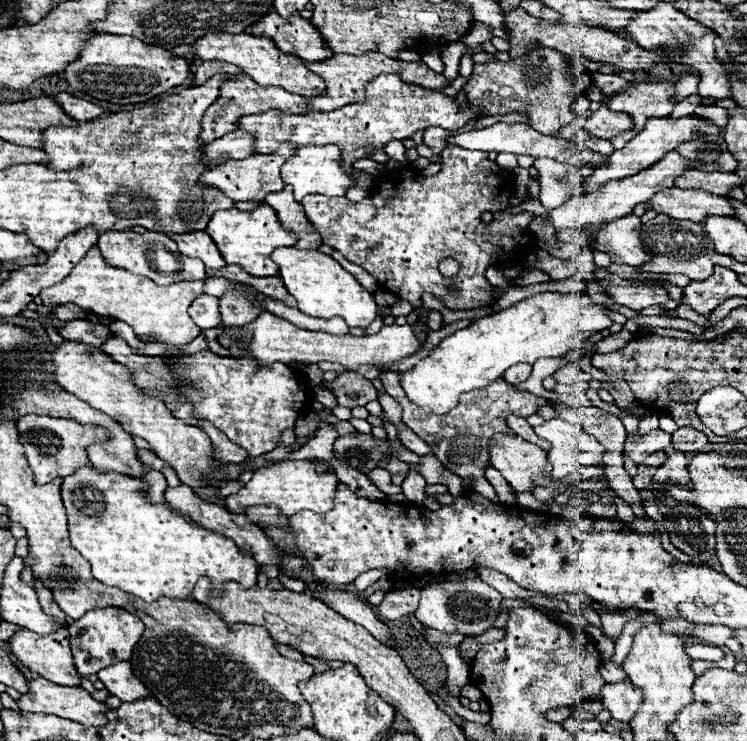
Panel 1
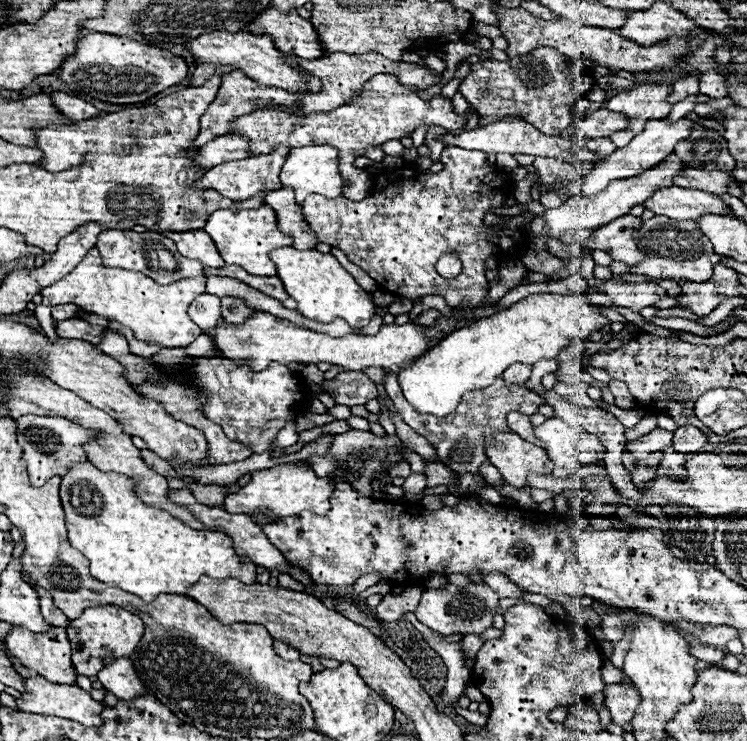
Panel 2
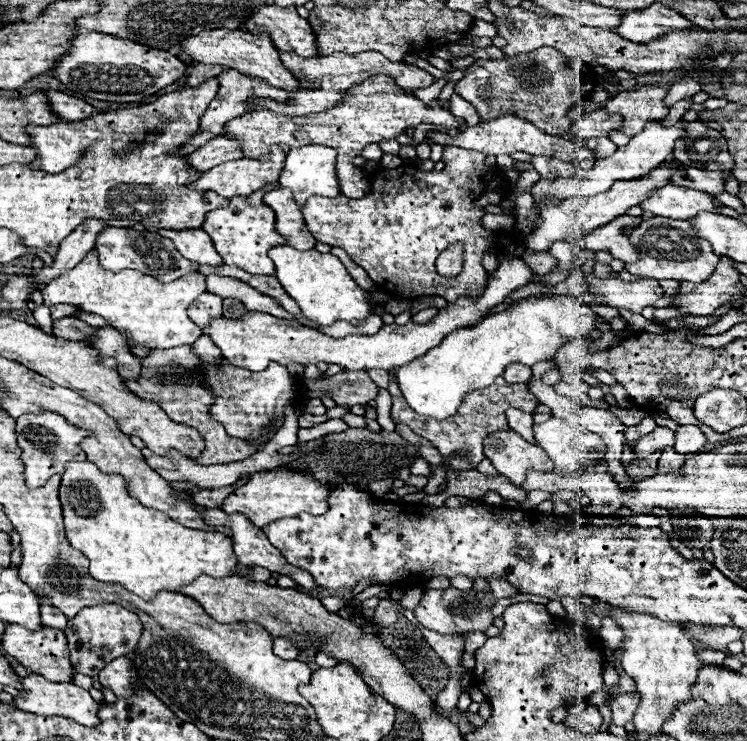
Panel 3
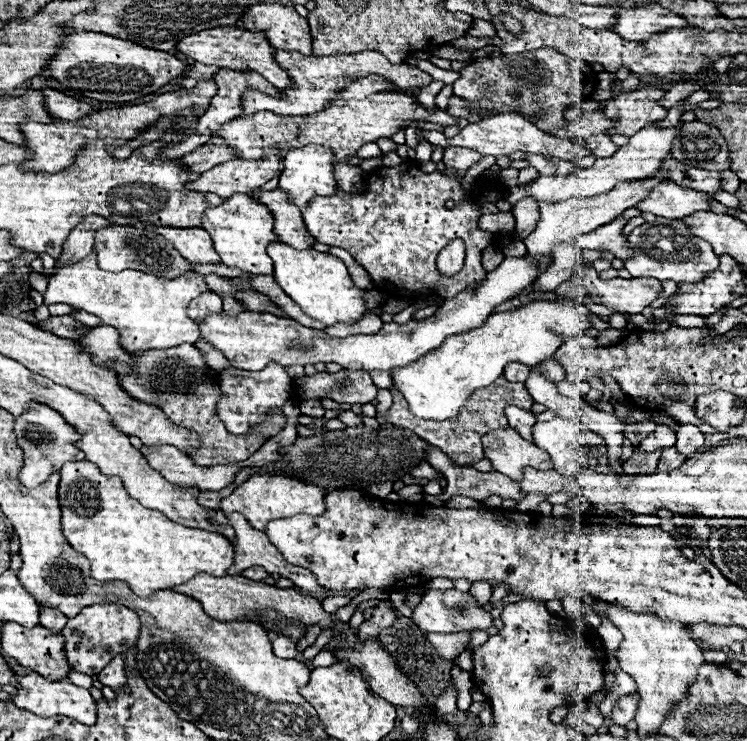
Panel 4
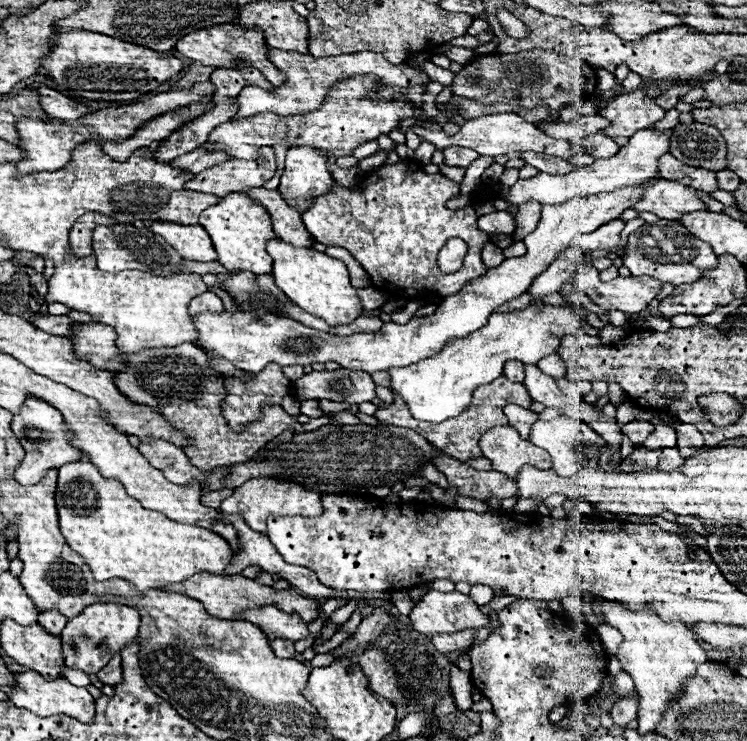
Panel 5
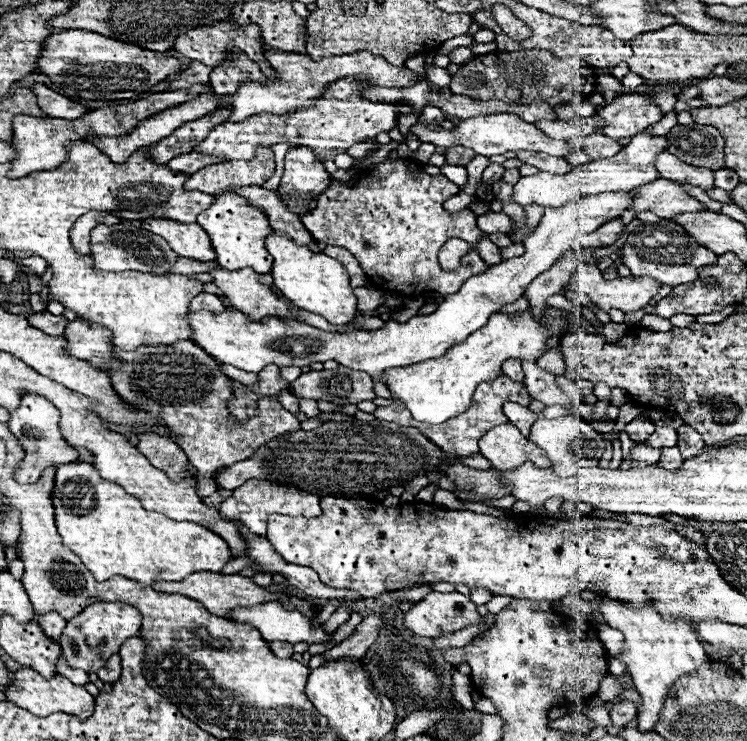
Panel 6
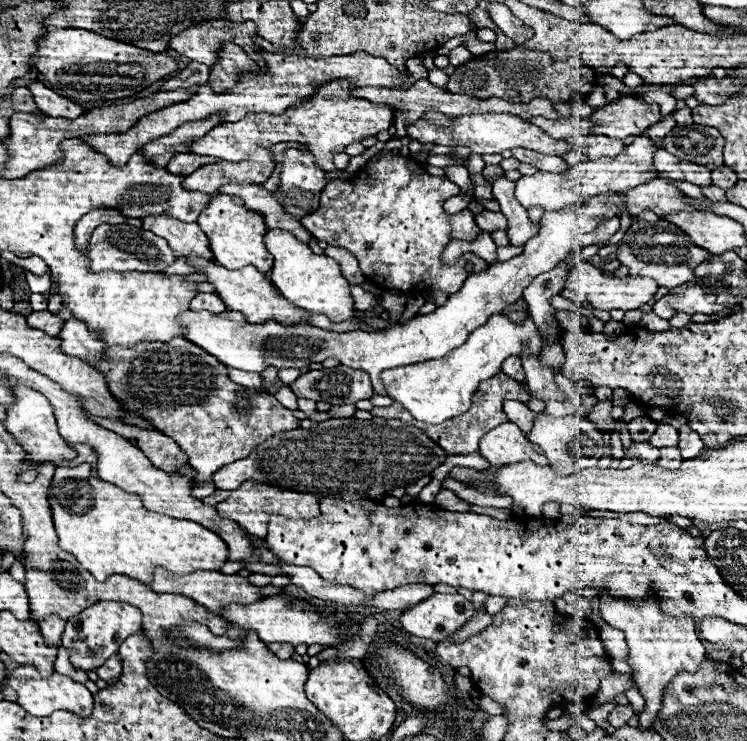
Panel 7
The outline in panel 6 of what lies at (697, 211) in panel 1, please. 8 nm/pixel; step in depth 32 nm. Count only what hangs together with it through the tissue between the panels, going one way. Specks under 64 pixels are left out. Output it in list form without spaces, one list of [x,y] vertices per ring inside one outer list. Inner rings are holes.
[[[658,178],[650,184],[644,184],[644,186],[632,190],[632,204],[628,210],[636,212],[636,214],[644,212],[644,210],[652,210],[660,218],[672,218],[680,212],[704,210],[704,204],[698,202],[696,198],[688,196],[680,188],[680,184]]]

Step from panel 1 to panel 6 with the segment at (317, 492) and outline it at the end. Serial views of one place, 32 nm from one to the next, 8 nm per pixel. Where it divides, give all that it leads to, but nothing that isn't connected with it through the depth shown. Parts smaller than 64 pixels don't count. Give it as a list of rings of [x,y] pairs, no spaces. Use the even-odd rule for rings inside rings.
[[[248,480],[240,488],[232,492],[230,498],[226,498],[220,506],[218,512],[220,516],[228,520],[240,520],[252,534],[266,536],[266,522],[270,514],[284,514],[284,516],[304,516],[304,518],[314,518],[320,516],[320,498],[312,496],[308,492],[300,492],[298,488],[292,486],[278,486],[268,480]]]

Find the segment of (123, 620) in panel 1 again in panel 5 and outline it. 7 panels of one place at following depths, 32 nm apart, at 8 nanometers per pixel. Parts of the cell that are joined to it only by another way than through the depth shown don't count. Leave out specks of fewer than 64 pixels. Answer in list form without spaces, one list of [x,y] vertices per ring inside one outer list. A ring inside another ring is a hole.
[[[98,602],[80,612],[80,616],[68,620],[64,632],[60,634],[62,640],[62,650],[64,650],[64,660],[66,666],[74,670],[82,670],[86,674],[96,674],[104,664],[108,664],[110,656],[120,652],[124,644],[132,642],[132,638],[138,636],[140,628],[140,614],[124,604],[114,604],[114,602]]]

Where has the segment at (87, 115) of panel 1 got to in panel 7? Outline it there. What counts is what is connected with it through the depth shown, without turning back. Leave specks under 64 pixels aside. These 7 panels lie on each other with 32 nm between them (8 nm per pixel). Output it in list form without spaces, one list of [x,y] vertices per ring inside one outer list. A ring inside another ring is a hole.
[[[32,82],[28,88],[30,88],[32,96],[34,96],[36,106],[38,106],[40,112],[46,114],[46,116],[76,118],[76,116],[84,114],[84,108],[82,108],[82,106],[70,102],[70,100],[64,98],[64,96],[58,96],[56,92],[52,92],[50,88],[46,88],[46,86],[40,84],[40,82]]]

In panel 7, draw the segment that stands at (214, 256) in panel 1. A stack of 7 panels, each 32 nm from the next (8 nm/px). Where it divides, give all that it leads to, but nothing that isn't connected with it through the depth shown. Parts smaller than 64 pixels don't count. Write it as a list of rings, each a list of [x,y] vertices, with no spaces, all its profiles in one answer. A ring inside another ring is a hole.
[[[152,214],[142,220],[142,228],[154,232],[156,236],[166,238],[176,256],[194,254],[212,260],[212,252],[208,252],[208,238],[204,236],[204,232],[196,222],[182,222],[172,216]]]

